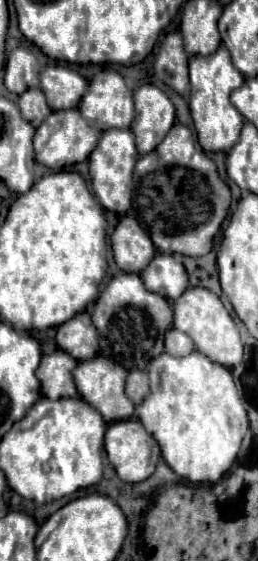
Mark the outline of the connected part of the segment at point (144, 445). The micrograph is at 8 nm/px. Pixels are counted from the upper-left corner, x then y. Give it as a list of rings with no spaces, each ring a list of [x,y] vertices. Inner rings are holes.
[[[137,419],[111,423],[105,433],[105,449],[117,475],[127,483],[139,483],[151,477],[161,459],[157,441]]]

